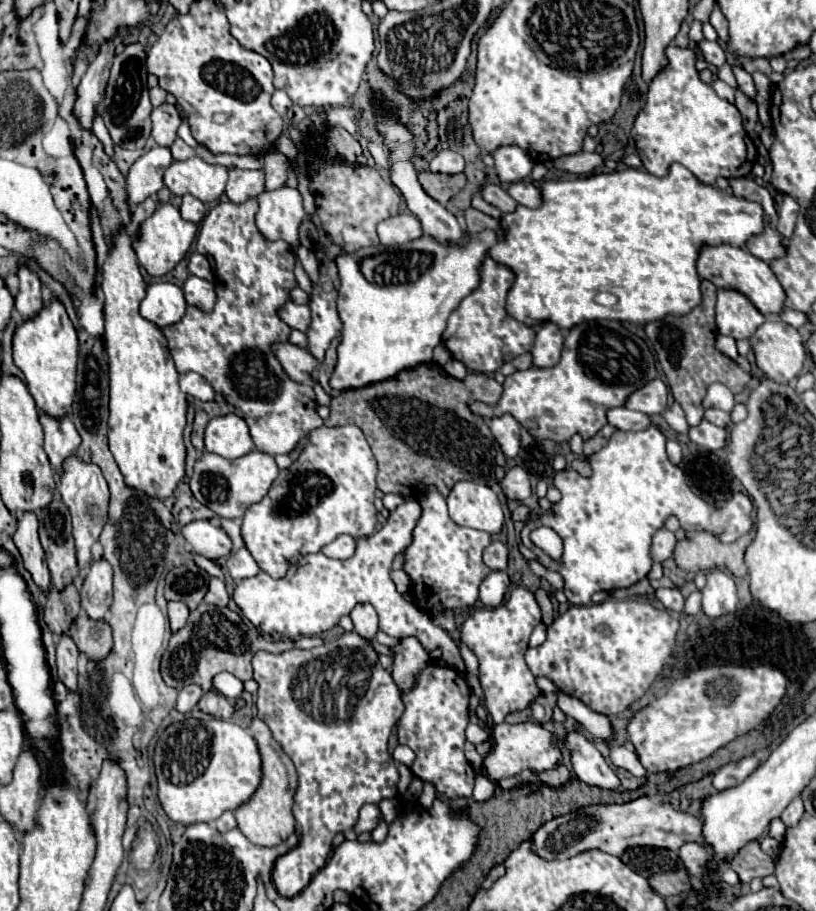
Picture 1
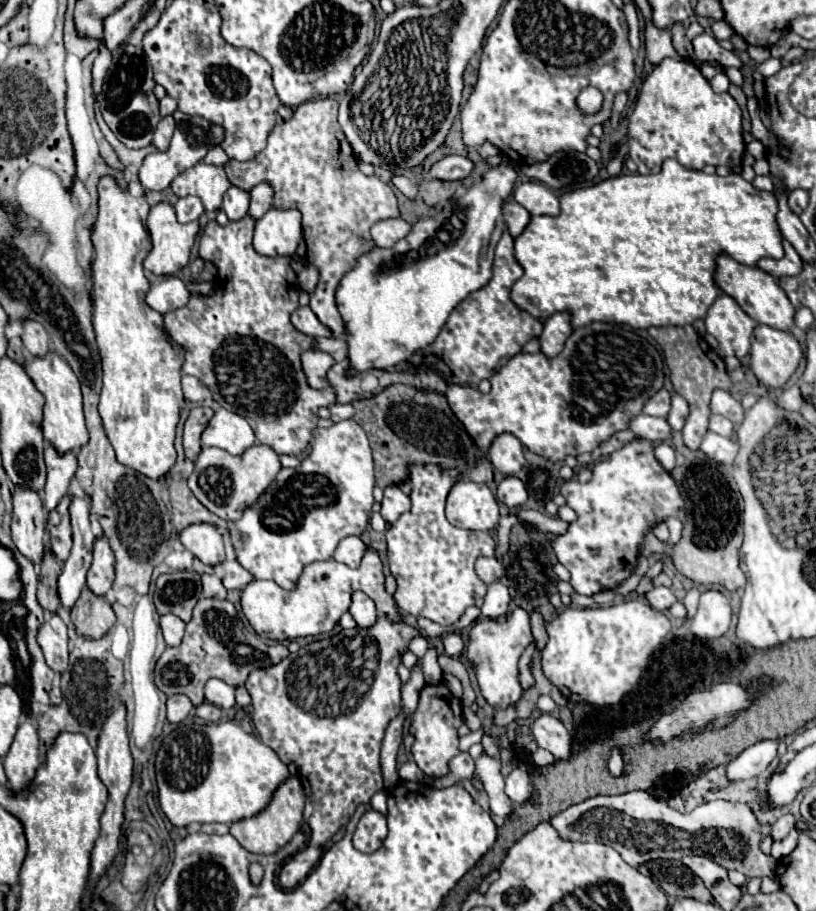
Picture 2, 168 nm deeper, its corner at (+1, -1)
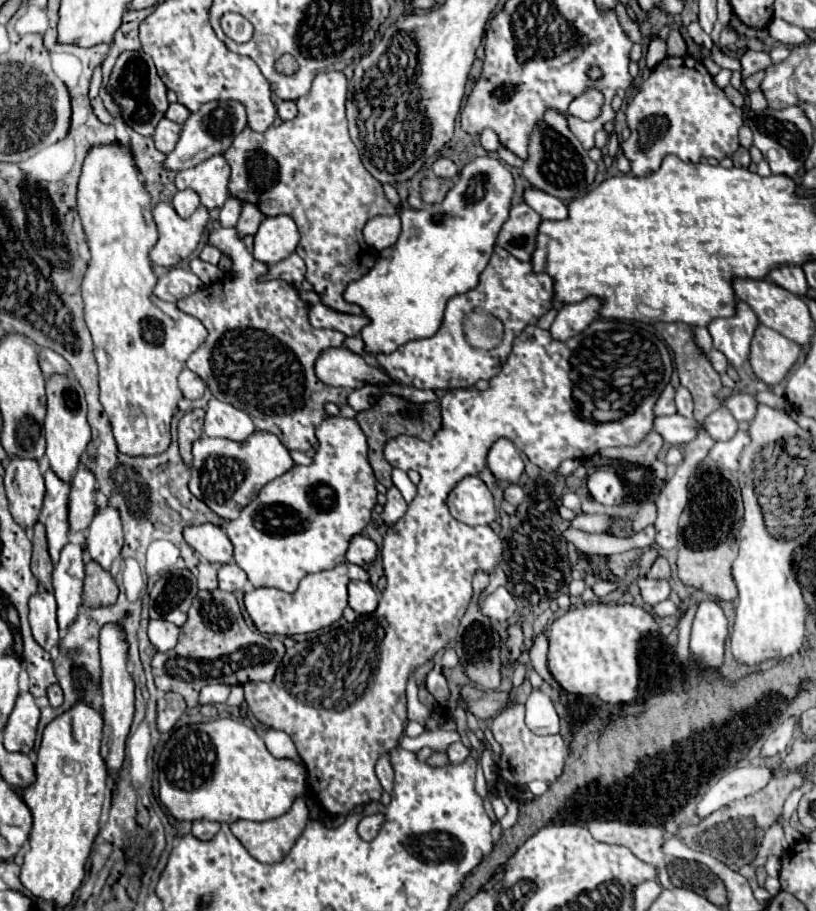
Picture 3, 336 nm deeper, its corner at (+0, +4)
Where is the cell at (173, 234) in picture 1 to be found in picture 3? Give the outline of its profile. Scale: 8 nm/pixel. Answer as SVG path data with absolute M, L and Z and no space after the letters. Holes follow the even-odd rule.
M159 203L153 209L153 219L159 229L159 241L151 249L151 261L163 267L173 267L187 259L199 245L209 211L201 205L189 219L181 219L171 203Z

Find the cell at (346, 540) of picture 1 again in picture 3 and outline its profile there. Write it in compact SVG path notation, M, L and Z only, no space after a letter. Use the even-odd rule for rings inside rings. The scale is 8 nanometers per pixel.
M355 535L351 539L349 551L347 551L347 561L355 565L369 565L377 557L377 545L365 537L365 535Z

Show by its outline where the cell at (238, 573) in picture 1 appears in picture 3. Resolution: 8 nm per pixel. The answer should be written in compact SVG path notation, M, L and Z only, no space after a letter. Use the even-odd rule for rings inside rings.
M231 561L219 567L219 589L221 591L239 591L247 587L247 575Z

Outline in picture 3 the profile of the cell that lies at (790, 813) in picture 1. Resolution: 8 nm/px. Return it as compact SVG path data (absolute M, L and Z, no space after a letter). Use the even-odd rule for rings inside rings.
M775 823L775 825L771 825L769 831L765 833L763 843L761 843L761 847L759 847L759 853L757 853L757 857L753 859L751 865L753 865L753 867L763 867L769 855L777 855L777 857L779 857L787 847L789 847L789 845L787 845L787 841L785 841L783 827L781 827L779 823Z

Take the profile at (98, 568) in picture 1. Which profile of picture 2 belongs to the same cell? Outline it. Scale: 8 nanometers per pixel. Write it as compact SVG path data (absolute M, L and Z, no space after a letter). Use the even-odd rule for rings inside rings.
M106 538L94 542L94 560L88 570L88 588L96 596L106 596L114 582L114 556Z

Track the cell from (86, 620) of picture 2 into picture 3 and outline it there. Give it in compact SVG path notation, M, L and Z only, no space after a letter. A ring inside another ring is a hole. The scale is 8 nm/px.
M93 559L85 565L85 591L83 591L83 605L97 607L97 605L111 605L119 595L119 587L109 571L105 571Z

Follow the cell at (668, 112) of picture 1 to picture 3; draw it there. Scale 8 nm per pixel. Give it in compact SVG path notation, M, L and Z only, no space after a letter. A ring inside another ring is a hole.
M665 57L641 85L625 115L631 135L621 143L621 149L631 161L635 177L657 171L667 155L699 163L701 159L721 161L739 149L737 131L743 125L743 111L725 97L705 65L693 57Z

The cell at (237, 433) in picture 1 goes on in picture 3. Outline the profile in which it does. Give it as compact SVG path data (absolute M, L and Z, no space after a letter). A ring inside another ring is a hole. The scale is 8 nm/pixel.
M211 397L207 403L203 431L209 437L225 437L231 441L245 441L255 431L255 425L245 411L239 411L233 405Z

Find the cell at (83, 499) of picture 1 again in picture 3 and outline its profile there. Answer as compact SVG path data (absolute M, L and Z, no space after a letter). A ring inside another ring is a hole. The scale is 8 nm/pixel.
M65 545L61 551L61 561L53 571L53 589L57 599L57 623L59 629L69 627L79 613L85 561L79 545Z

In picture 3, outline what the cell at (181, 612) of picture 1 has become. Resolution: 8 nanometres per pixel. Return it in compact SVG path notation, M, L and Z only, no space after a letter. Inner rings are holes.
M157 619L157 621L149 621L147 635L149 635L149 641L155 645L155 649L165 653L177 645L179 629L165 619Z

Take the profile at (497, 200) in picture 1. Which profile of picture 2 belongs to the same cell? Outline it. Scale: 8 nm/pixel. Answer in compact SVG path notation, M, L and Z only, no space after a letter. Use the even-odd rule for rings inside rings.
M508 200L502 204L502 212L504 212L504 220L506 220L506 226L510 230L510 234L516 238L524 228L526 224L530 222L530 212L526 208L522 208L518 202L514 200Z

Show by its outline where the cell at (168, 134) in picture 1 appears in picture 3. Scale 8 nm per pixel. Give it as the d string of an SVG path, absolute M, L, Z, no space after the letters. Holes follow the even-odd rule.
M161 119L157 129L155 129L155 147L157 151L161 153L171 153L179 141L179 133L181 133L181 127L169 119Z

